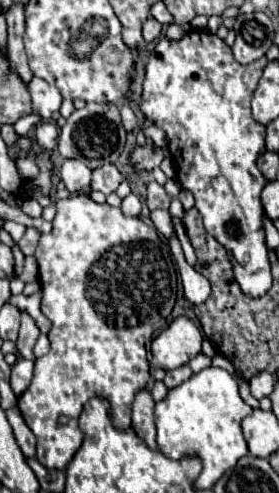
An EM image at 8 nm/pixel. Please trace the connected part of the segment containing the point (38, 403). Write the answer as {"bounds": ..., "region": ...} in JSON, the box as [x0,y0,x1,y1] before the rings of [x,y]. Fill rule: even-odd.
{"bounds":[19,195,177,469],"region":[[[73,195],[69,199],[59,199],[57,201],[57,215],[53,219],[53,229],[47,233],[47,235],[41,235],[39,239],[39,247],[35,251],[35,259],[39,263],[39,283],[41,283],[41,289],[43,289],[43,299],[41,299],[41,311],[47,319],[51,319],[51,331],[49,331],[49,341],[51,341],[51,351],[43,357],[39,357],[35,361],[35,367],[33,367],[33,379],[31,379],[31,385],[27,387],[27,391],[19,397],[19,409],[23,413],[23,419],[25,423],[29,425],[29,429],[35,433],[37,437],[37,461],[47,467],[47,469],[65,469],[67,463],[71,461],[71,457],[75,455],[75,451],[79,449],[81,441],[83,441],[83,433],[77,425],[77,419],[79,419],[79,413],[83,409],[83,405],[95,397],[95,395],[101,395],[105,397],[109,403],[111,403],[111,417],[113,417],[113,423],[115,427],[119,429],[127,429],[131,425],[131,405],[133,405],[133,397],[139,389],[143,389],[149,381],[149,363],[147,363],[147,351],[145,351],[145,345],[143,345],[143,337],[147,335],[153,335],[155,329],[163,327],[165,319],[161,317],[159,313],[159,307],[161,305],[175,305],[175,289],[177,289],[177,273],[175,273],[175,263],[173,263],[173,257],[171,257],[171,251],[169,251],[169,243],[167,239],[161,239],[159,233],[155,231],[155,227],[143,223],[141,219],[137,217],[127,217],[123,215],[123,211],[119,207],[111,207],[109,203],[95,203],[91,197],[87,195]],[[59,415],[67,415],[67,423],[65,425],[59,425],[57,419]]]}

